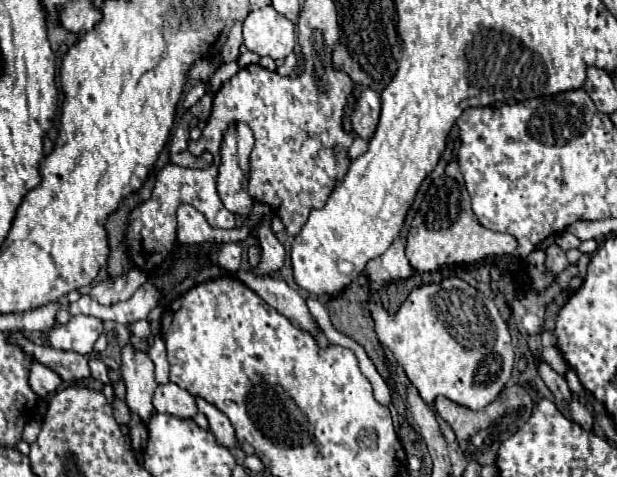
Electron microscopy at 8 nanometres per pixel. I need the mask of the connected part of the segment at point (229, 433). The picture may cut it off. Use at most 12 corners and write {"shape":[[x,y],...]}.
{"shape":[[197,397],[197,409],[209,419],[217,443],[239,447],[227,415]]}

